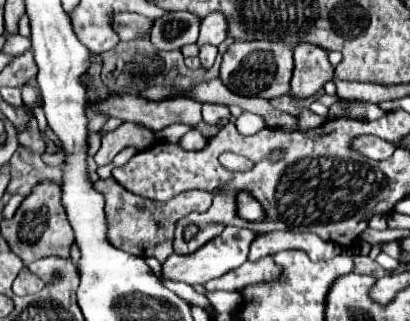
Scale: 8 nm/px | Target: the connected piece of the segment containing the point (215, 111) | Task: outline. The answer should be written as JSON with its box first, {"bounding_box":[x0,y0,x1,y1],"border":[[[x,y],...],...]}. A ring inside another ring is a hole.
{"bounding_box":[203,104,231,124],"border":[[[203,104],[203,120],[207,124],[217,124],[219,120],[227,120],[231,116],[229,108],[227,106],[221,106],[221,104]]]}

